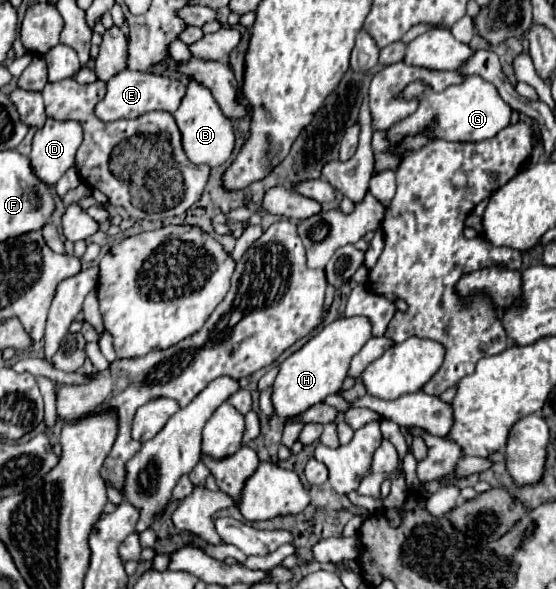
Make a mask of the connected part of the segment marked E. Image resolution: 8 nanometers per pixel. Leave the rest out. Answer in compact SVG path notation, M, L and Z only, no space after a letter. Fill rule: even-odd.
M123 70L107 82L107 94L95 106L95 116L103 122L113 122L113 120L121 120L121 118L127 118L127 120L139 118L139 116L153 112L153 110L163 110L163 112L173 114L179 108L185 90L187 90L185 82L175 80L171 76L165 76L165 74L151 74L151 72L141 72L141 70Z

